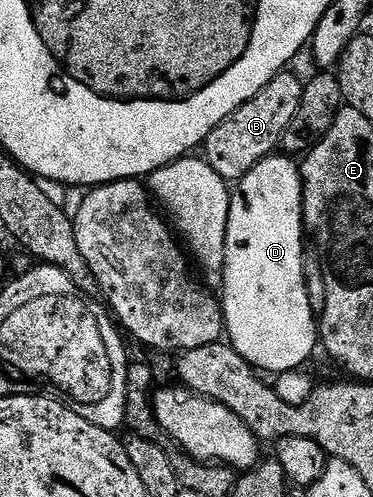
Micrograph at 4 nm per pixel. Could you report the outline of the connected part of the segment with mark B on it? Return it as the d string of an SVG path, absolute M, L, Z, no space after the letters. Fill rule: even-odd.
M281 71L254 99L242 103L227 121L210 131L202 146L203 160L222 180L238 183L257 163L277 152L286 127L290 127L290 119L294 119L294 111L298 111L298 103L302 103L303 90L301 78L296 78L292 71Z

